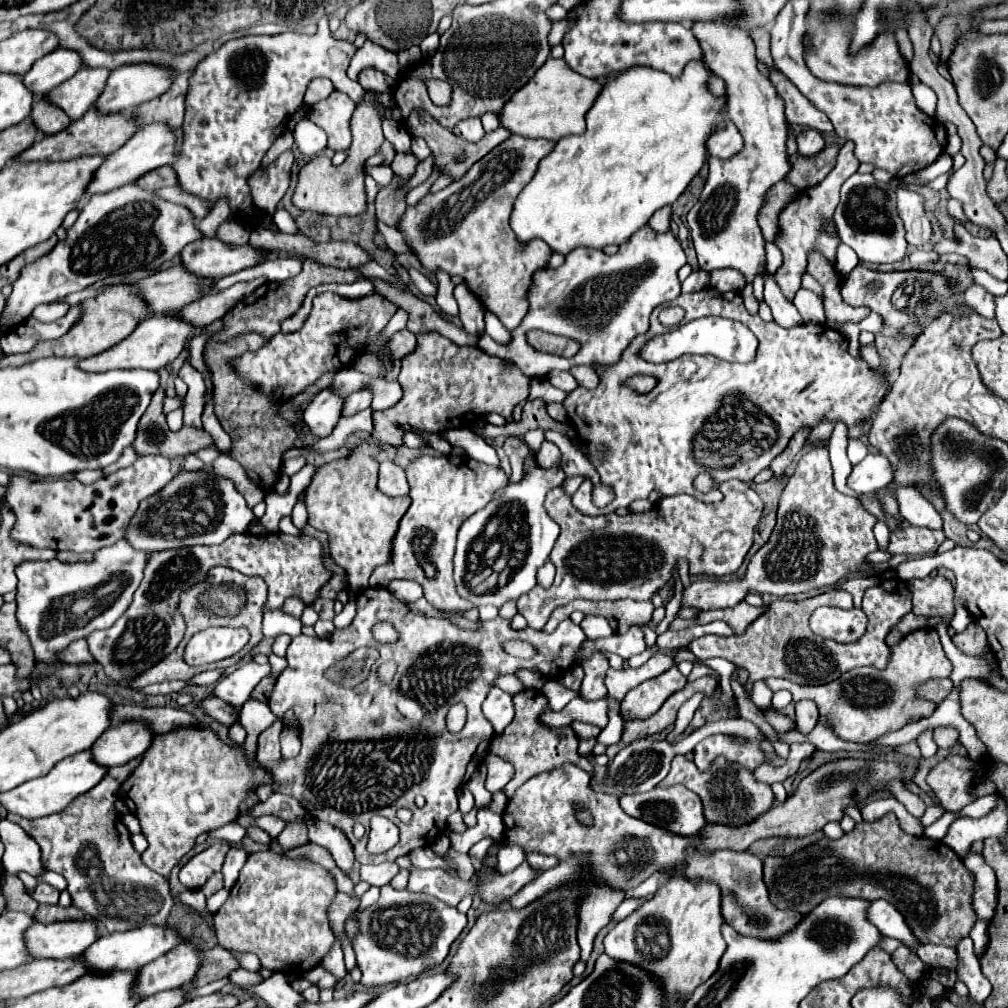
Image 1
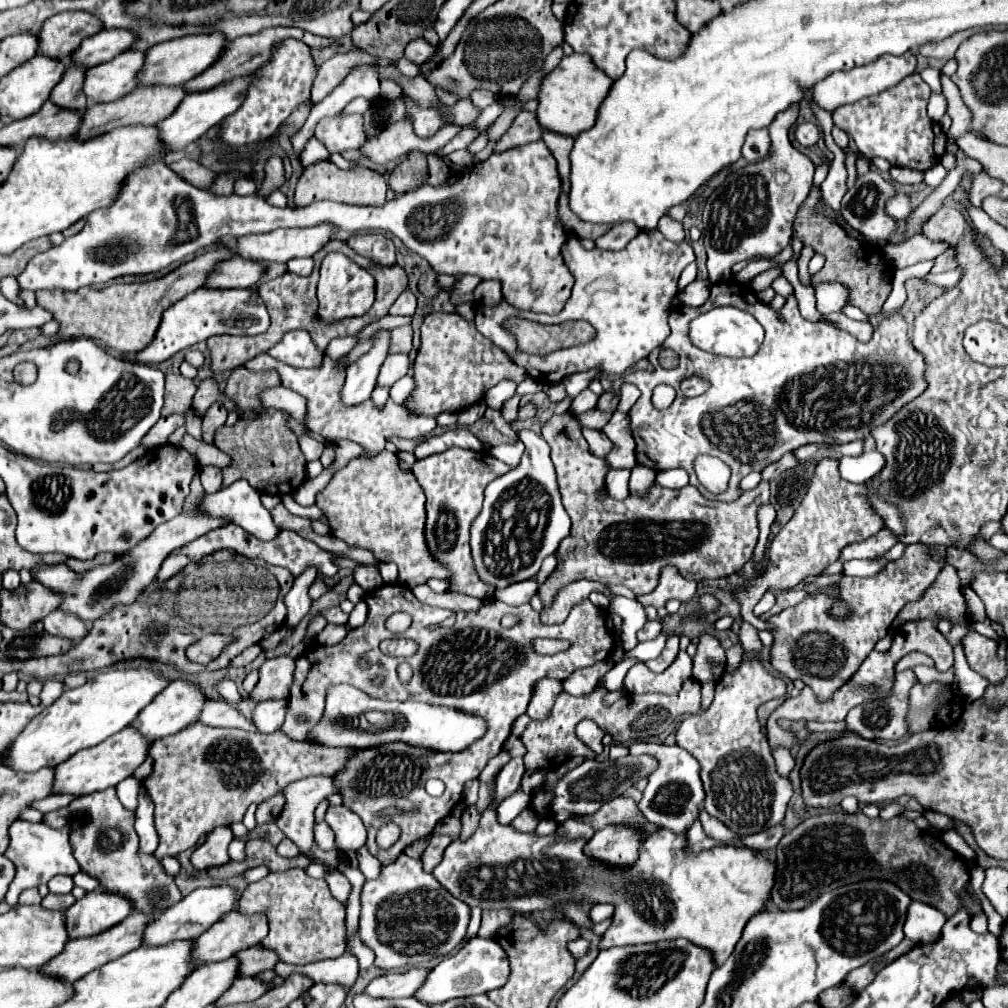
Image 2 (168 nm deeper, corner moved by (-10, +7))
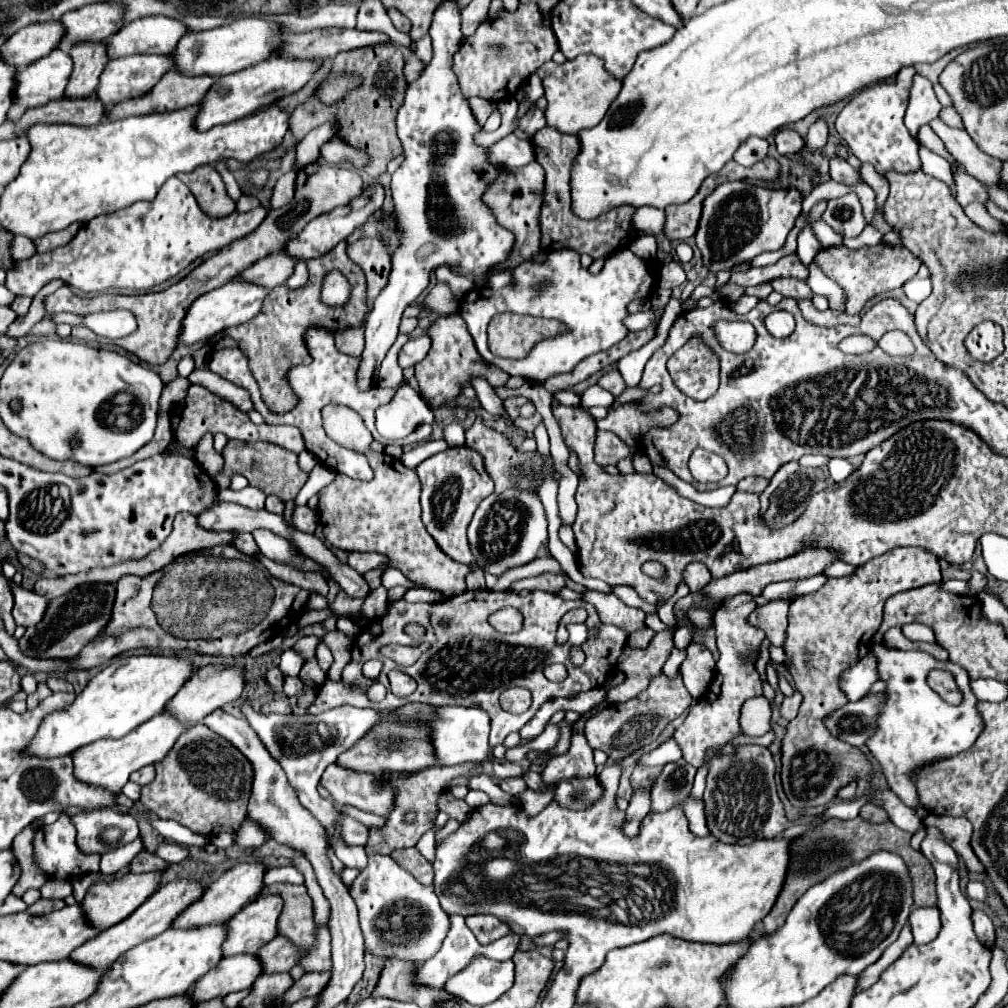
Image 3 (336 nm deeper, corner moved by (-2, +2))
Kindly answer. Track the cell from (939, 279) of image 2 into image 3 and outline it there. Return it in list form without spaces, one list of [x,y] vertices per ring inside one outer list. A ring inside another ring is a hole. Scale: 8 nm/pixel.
[[[912,279],[904,285],[904,293],[908,299],[912,299],[914,303],[922,303],[932,291],[932,283],[930,279]]]

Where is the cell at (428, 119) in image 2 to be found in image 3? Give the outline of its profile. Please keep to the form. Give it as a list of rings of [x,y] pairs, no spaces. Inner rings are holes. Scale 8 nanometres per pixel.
[[[442,1],[440,7],[434,11],[434,19],[430,25],[430,37],[432,37],[432,61],[424,69],[422,77],[408,85],[404,105],[398,111],[396,117],[396,129],[398,137],[404,147],[404,163],[400,169],[392,175],[392,199],[394,199],[394,227],[400,237],[400,245],[392,255],[392,273],[386,289],[378,295],[374,301],[374,307],[368,315],[366,325],[366,347],[362,353],[362,369],[360,369],[360,389],[368,389],[378,379],[378,369],[382,359],[386,357],[388,349],[396,341],[398,325],[402,319],[402,313],[408,305],[412,305],[418,295],[428,287],[430,273],[442,265],[450,267],[454,275],[470,277],[476,285],[488,285],[490,273],[496,269],[496,265],[504,263],[514,247],[514,233],[498,225],[494,213],[488,209],[488,205],[482,201],[482,195],[488,191],[490,183],[496,181],[496,177],[502,173],[498,167],[490,161],[488,149],[478,145],[474,141],[474,135],[482,131],[482,125],[478,125],[468,99],[462,95],[458,77],[452,71],[452,55],[462,45],[462,31],[460,31],[460,11],[456,1]]]

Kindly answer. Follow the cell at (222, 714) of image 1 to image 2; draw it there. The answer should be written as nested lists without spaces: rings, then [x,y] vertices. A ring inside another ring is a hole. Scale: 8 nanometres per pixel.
[[[278,656],[278,658],[266,660],[260,666],[260,680],[256,688],[248,694],[248,698],[256,704],[266,702],[266,700],[288,698],[292,674],[294,674],[294,658]]]

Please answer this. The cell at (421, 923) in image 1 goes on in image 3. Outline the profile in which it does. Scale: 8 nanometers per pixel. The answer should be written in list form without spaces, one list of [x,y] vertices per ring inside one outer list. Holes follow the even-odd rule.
[[[368,855],[366,869],[362,869],[350,885],[350,895],[358,907],[366,949],[382,959],[398,957],[422,965],[438,951],[438,945],[442,945],[446,937],[446,925],[450,925],[450,919],[442,911],[434,889],[414,881],[414,877],[410,877],[410,873],[396,865],[388,855]]]

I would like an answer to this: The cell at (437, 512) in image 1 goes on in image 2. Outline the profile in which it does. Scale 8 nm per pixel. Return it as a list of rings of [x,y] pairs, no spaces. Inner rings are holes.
[[[450,448],[442,454],[432,454],[414,462],[412,472],[426,494],[426,546],[430,556],[450,572],[450,592],[474,596],[480,600],[494,596],[494,588],[484,584],[474,572],[474,562],[468,546],[468,530],[474,516],[478,516],[482,510],[486,486],[510,470],[512,466],[496,460],[488,452],[470,452],[464,448]]]

